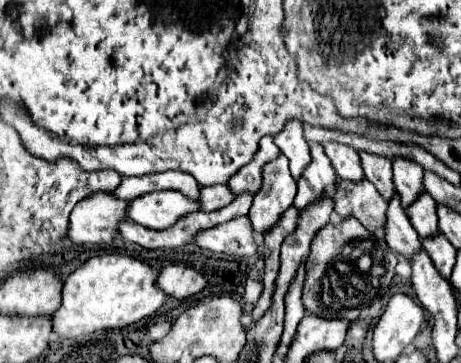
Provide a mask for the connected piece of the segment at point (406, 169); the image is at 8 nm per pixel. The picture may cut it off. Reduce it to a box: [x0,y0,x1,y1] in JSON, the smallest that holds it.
[393,159,423,207]

